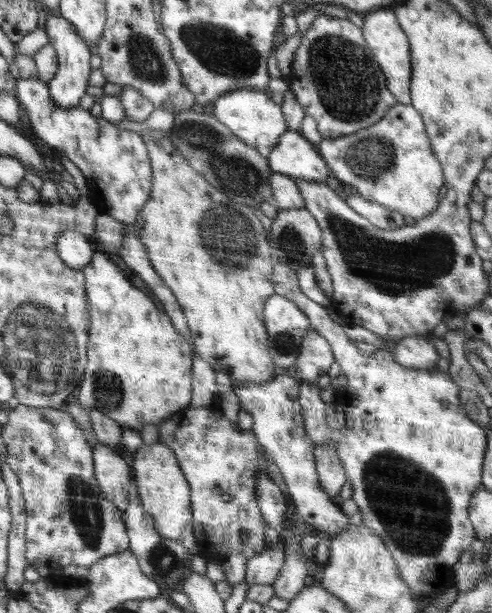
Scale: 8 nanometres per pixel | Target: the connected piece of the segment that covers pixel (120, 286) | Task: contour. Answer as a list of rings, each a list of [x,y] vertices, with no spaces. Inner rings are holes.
[[[98,246],[90,262],[81,270],[85,276],[87,310],[90,316],[88,330],[87,364],[79,384],[78,403],[82,409],[98,409],[118,424],[126,424],[140,433],[147,424],[159,425],[172,417],[181,407],[188,407],[192,400],[193,346],[172,328],[170,318],[158,310],[156,304],[142,290],[135,288],[122,270]]]

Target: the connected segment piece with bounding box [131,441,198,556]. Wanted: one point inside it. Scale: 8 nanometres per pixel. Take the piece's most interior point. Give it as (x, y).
(164, 492)

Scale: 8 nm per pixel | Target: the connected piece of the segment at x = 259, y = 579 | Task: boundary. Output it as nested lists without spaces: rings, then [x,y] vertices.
[[[282,542],[276,546],[270,546],[252,555],[247,560],[245,571],[245,582],[252,584],[269,584],[271,585],[275,578],[280,574],[285,560],[285,549]]]

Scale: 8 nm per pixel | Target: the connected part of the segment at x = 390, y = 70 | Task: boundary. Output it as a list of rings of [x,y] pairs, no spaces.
[[[382,8],[377,11],[367,13],[364,16],[364,25],[362,26],[364,40],[373,52],[374,58],[380,64],[385,80],[387,90],[390,91],[398,103],[411,104],[411,78],[412,64],[410,56],[410,44],[408,38],[398,22],[395,12],[390,8]]]

